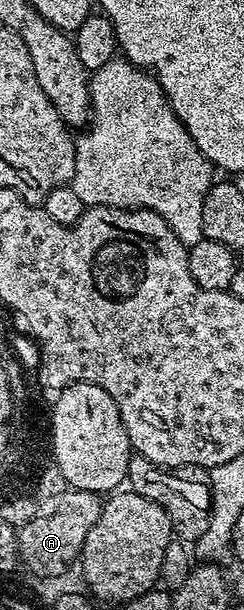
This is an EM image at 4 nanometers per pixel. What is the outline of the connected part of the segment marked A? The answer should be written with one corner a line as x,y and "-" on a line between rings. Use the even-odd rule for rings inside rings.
68,488
59,494
48,495
42,501
43,504
41,506
38,505
38,513
30,521
22,523
22,526
18,529
17,539
20,559
25,563
25,566
27,564
34,577
59,578
63,576
63,573
68,570
74,561
75,563
78,561
83,551
85,538
88,537
89,531
96,525
104,503
98,493
72,488

